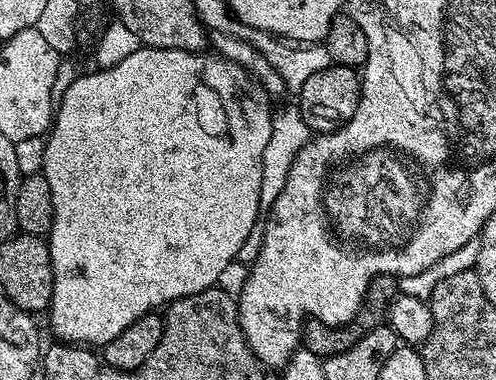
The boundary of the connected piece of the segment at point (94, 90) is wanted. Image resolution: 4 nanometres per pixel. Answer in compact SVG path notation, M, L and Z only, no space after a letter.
M148 46L134 50L117 64L96 69L96 74L83 74L73 79L64 88L63 95L60 98L58 95L53 121L49 126L51 135L41 146L41 175L51 193L51 229L45 238L51 257L49 315L51 330L59 337L56 339L60 343L102 348L106 342L113 340L113 336L125 332L125 328L129 328L129 324L138 318L144 318L146 314L158 311L178 298L216 285L220 281L218 278L226 272L227 265L236 261L246 238L256 230L261 218L258 201L261 195L262 157L265 144L269 144L273 106L267 103L262 88L237 63L211 52L194 54L188 50L158 50Z

